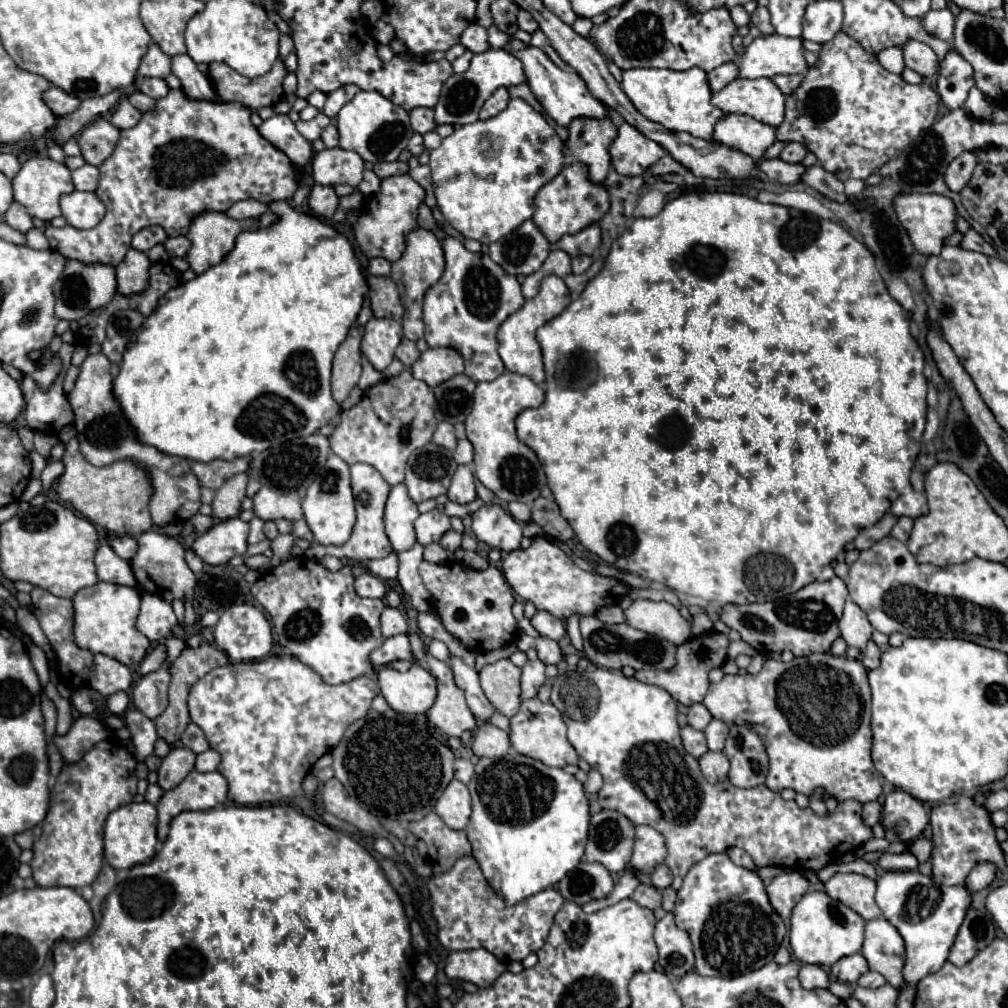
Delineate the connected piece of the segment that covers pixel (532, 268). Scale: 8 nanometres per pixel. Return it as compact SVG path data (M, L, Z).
M526 220L512 234L490 244L488 254L508 274L528 276L534 274L548 258L550 242L532 220Z

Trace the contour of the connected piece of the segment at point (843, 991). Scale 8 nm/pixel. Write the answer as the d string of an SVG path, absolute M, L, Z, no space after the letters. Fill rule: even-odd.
M832 982L828 990L830 990L834 996L842 998L844 1002L846 1002L846 1000L852 996L852 992L850 992L850 986L848 986L848 984L844 984L844 982Z

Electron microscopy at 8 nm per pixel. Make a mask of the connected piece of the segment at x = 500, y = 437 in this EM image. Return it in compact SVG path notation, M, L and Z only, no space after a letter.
M504 372L492 382L480 382L474 390L474 406L470 416L466 418L466 436L474 446L474 476L496 494L496 498L506 500L506 502L524 502L530 504L540 496L542 486L546 484L546 476L542 470L542 464L538 462L536 454L518 440L516 430L514 430L514 420L516 416L526 410L526 408L538 408L544 402L544 388L532 382L530 378L514 372Z

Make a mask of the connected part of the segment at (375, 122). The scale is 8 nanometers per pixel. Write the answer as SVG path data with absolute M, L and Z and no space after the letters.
M366 90L358 92L348 104L342 106L336 116L336 128L340 134L340 148L354 150L362 160L372 164L398 160L400 152L408 146L408 140L414 134L408 112L404 108L392 104L388 98L382 98L378 92Z

